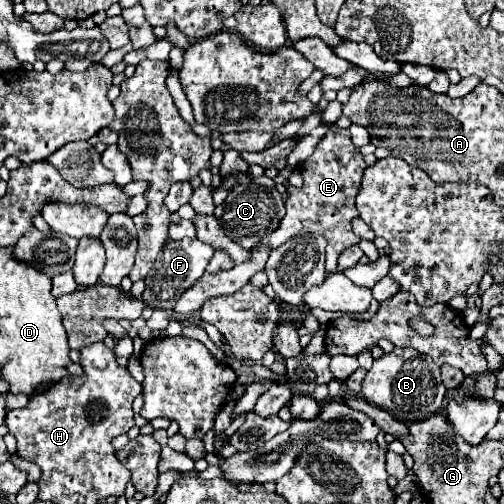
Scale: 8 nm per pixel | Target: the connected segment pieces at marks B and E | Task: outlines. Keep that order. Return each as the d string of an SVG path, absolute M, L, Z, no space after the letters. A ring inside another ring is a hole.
M394 348L392 352L374 360L372 368L368 370L362 382L360 394L368 402L394 414L396 420L408 424L408 422L424 420L430 414L438 412L444 404L446 386L442 384L440 368L432 362L432 358L428 358L428 354L420 354L414 348Z
M328 132L316 146L314 154L308 156L302 166L302 188L288 186L288 198L286 198L286 216L282 218L278 230L274 230L270 236L266 236L260 244L266 244L270 248L282 246L286 240L300 236L300 234L322 234L328 240L326 248L326 272L338 272L336 260L338 254L342 254L344 248L358 244L362 238L358 238L352 232L352 220L358 218L356 210L356 194L362 186L362 174L366 170L364 156L360 154L360 148L352 144L348 136L340 136L336 132Z

